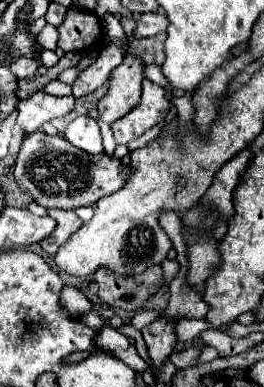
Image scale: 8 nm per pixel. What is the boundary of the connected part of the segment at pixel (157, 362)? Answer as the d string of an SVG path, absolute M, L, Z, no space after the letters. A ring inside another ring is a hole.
M159 317L151 325L141 329L149 359L155 369L161 369L161 365L169 359L175 347L175 331L173 331L173 319Z

